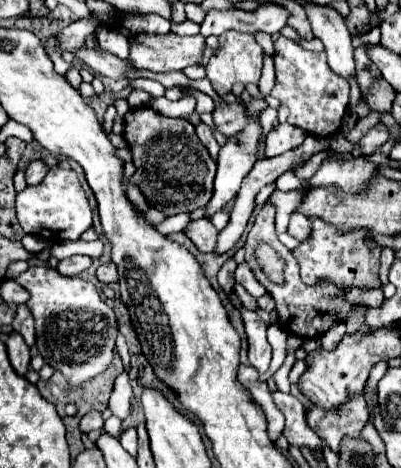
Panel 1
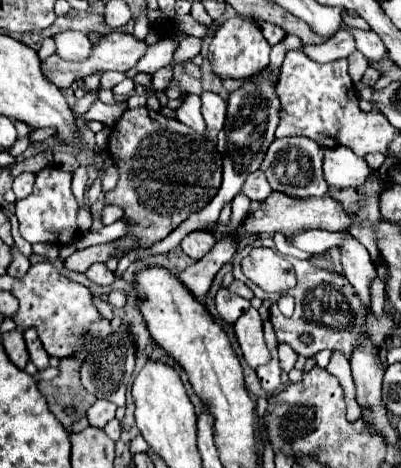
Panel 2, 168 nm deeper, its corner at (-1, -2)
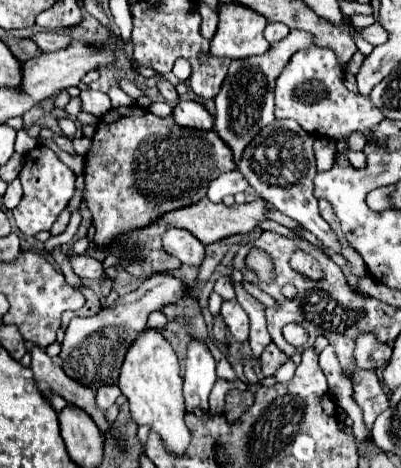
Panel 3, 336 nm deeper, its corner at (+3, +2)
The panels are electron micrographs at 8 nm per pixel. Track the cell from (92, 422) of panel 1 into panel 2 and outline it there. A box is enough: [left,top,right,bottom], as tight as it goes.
[87,399,117,429]

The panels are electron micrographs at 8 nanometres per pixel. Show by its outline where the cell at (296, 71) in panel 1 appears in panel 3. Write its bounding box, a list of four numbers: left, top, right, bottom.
[275,47,383,139]

